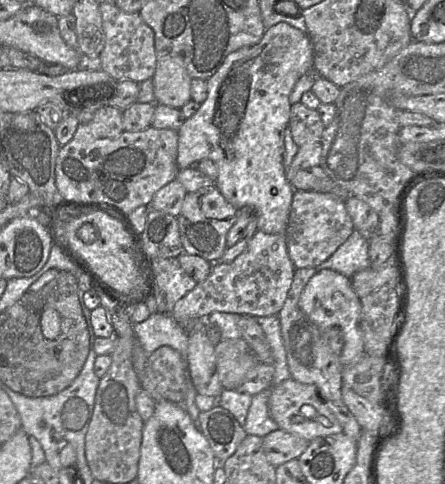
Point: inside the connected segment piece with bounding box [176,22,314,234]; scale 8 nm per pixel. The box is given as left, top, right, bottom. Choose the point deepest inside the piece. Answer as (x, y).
(240, 126)

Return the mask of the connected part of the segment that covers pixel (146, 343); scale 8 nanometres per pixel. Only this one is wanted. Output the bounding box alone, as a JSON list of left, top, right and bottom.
[133,313,189,360]

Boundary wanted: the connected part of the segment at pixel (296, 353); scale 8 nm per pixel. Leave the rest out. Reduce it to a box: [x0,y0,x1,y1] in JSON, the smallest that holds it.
[278,267,361,439]

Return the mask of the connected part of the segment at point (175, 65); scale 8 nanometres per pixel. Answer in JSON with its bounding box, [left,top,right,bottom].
[152,57,191,109]

